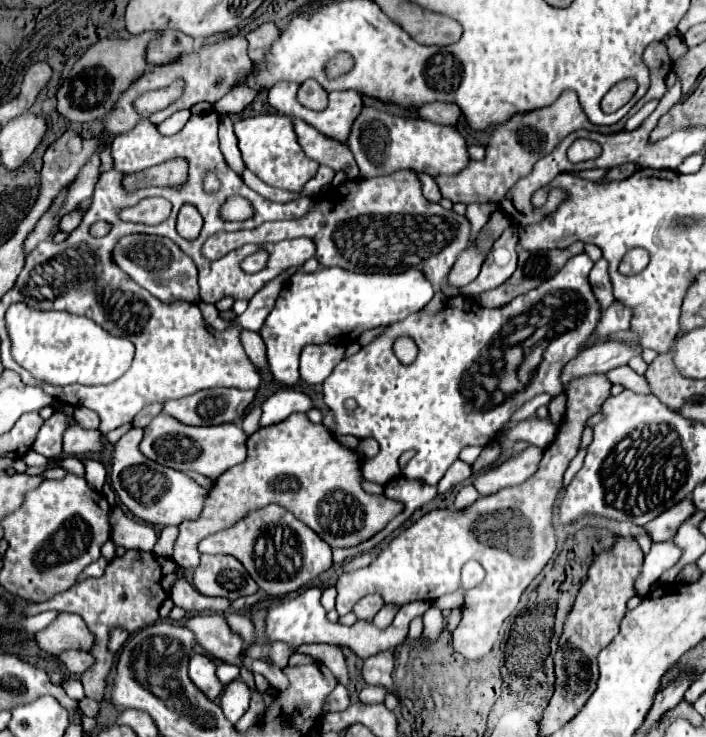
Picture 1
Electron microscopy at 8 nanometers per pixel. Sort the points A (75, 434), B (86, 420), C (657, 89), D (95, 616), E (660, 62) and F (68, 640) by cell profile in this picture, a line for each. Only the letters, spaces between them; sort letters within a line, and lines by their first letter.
A
B
C E
D
F

